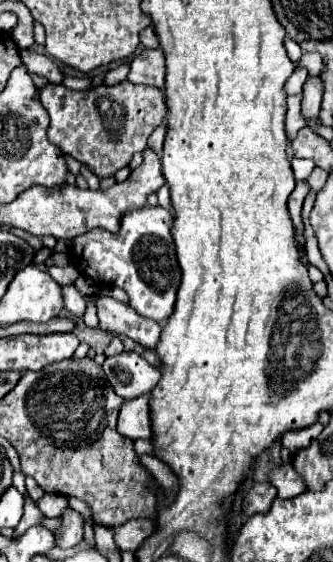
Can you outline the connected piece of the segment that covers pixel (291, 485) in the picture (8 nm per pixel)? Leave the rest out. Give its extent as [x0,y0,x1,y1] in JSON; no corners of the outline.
[270,463,306,499]

